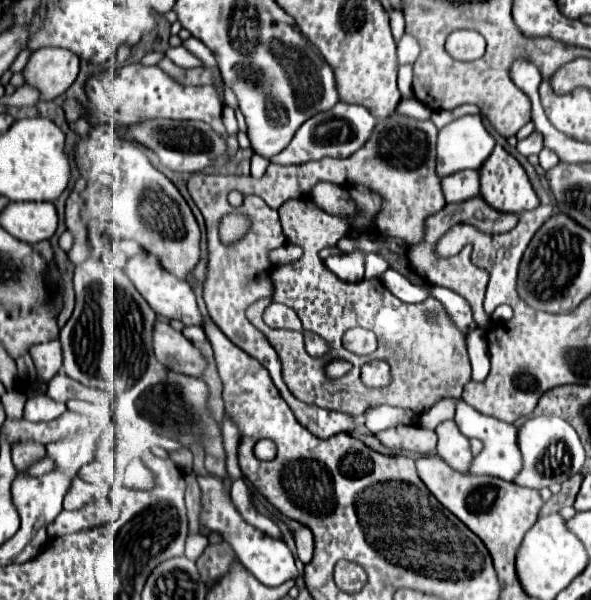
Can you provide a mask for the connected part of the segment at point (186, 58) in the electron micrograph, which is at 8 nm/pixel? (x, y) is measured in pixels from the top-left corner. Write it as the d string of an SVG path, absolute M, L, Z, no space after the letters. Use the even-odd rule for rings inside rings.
M178 46L178 48L170 48L168 52L166 52L166 58L170 58L176 66L180 66L180 68L198 68L198 66L202 66L202 62L194 56L194 54L190 54L184 46Z

